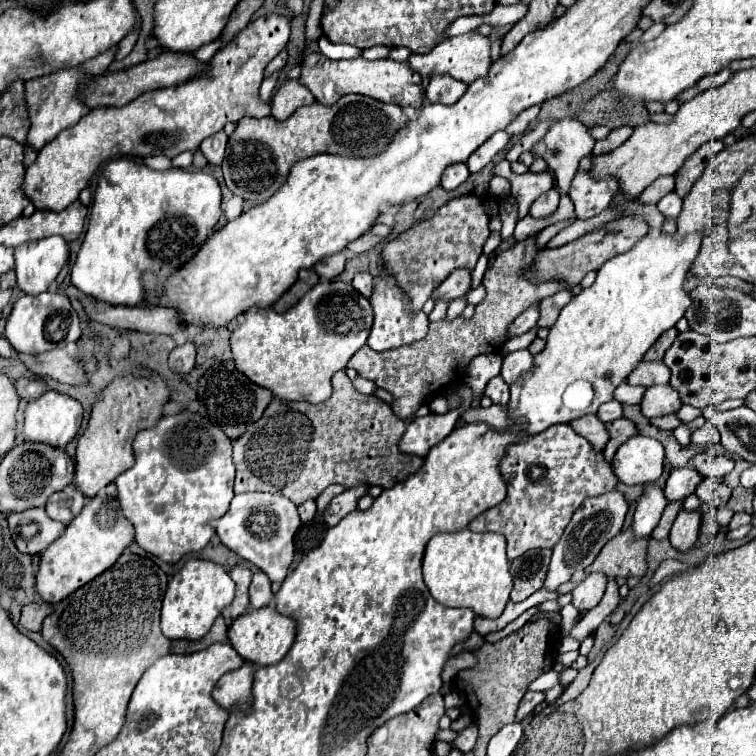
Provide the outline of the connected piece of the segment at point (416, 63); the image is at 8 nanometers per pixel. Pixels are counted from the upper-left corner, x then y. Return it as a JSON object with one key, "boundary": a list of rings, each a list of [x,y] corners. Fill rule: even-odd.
{"boundary":[[[472,30],[468,34],[454,36],[454,38],[448,38],[448,40],[440,42],[428,54],[410,54],[408,62],[410,62],[412,70],[422,74],[422,78],[424,76],[436,76],[436,74],[448,74],[456,80],[462,80],[462,82],[470,84],[476,78],[488,74],[488,68],[490,68],[490,38],[486,38],[480,32]]]}

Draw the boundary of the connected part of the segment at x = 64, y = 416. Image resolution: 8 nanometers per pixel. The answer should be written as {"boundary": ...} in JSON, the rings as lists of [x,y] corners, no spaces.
{"boundary":[[[48,390],[32,400],[24,412],[24,440],[66,446],[82,422],[82,404],[72,396]]]}

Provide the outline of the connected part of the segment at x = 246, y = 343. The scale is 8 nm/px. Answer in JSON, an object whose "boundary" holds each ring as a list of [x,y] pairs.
{"boundary":[[[318,282],[312,290],[300,298],[298,304],[294,304],[290,310],[284,314],[274,312],[272,308],[250,308],[244,314],[244,322],[234,328],[230,336],[230,348],[232,348],[232,358],[238,370],[242,374],[256,382],[262,388],[268,388],[274,396],[282,400],[306,400],[310,404],[320,404],[328,400],[332,394],[332,384],[330,378],[334,372],[340,368],[346,368],[346,362],[354,352],[358,352],[370,334],[372,328],[372,306],[370,302],[354,290],[352,284],[346,282]]]}

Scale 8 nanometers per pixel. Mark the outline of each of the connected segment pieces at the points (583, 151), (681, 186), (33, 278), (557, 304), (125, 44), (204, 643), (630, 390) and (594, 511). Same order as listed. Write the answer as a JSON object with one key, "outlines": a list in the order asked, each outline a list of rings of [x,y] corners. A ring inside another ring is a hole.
{"outlines":[[[[574,118],[558,120],[550,132],[540,140],[532,152],[540,154],[548,168],[554,172],[560,196],[568,194],[568,186],[576,174],[578,162],[592,154],[594,138],[588,134],[586,126]]],[[[710,140],[706,144],[700,146],[700,150],[696,150],[692,156],[686,158],[684,166],[674,174],[674,180],[676,180],[676,186],[674,186],[674,192],[680,194],[682,198],[688,196],[690,188],[694,186],[694,182],[700,178],[700,174],[704,172],[704,166],[710,162],[710,158],[714,154],[718,154],[720,150],[724,148],[724,142],[722,140]]],[[[48,236],[36,242],[24,242],[16,248],[18,288],[26,294],[40,294],[56,280],[68,262],[68,242],[60,236]]],[[[560,290],[560,292],[544,298],[540,302],[540,320],[538,320],[538,326],[540,328],[542,326],[544,328],[550,328],[556,322],[558,312],[570,302],[570,298],[572,298],[572,292],[568,292],[568,290]]],[[[140,24],[136,26],[136,30],[134,32],[130,32],[120,44],[118,44],[118,48],[116,48],[116,54],[114,54],[114,60],[122,60],[124,56],[128,56],[130,54],[130,50],[134,48],[134,44],[136,44],[136,40],[138,40],[138,34],[140,34]]],[[[220,616],[220,618],[216,618],[216,622],[214,622],[212,630],[210,630],[202,640],[186,642],[188,646],[186,646],[184,650],[186,650],[186,652],[204,650],[204,648],[208,648],[208,646],[210,646],[210,644],[214,644],[214,642],[228,642],[228,636],[226,636],[226,622],[224,622],[224,618],[222,618],[222,616]]],[[[622,382],[622,384],[616,388],[614,398],[616,398],[618,402],[622,402],[622,404],[638,404],[638,402],[642,400],[642,396],[644,396],[644,390],[646,390],[646,388],[642,388],[642,386],[630,386],[628,382]]],[[[612,490],[612,492],[596,496],[596,498],[586,498],[582,502],[582,506],[574,512],[574,516],[572,516],[570,524],[566,526],[558,544],[552,548],[552,562],[548,566],[548,576],[546,576],[544,588],[556,590],[560,584],[568,582],[574,576],[574,572],[586,570],[594,562],[596,554],[602,550],[604,542],[612,540],[622,530],[626,512],[628,512],[628,502],[618,490]]]]}

